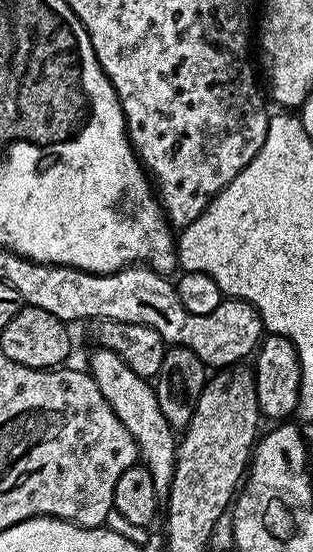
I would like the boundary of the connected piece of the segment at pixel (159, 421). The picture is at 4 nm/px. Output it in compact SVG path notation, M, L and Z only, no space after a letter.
M94 349L94 354L89 358L87 372L99 384L99 392L107 400L111 412L119 416L119 424L131 432L131 436L137 445L137 456L140 465L151 472L151 480L155 480L155 492L159 496L168 495L177 463L177 448L179 445L178 435L170 426L167 416L163 416L163 411L159 409L159 400L154 383L150 379L139 376L139 372L131 372L115 352Z

